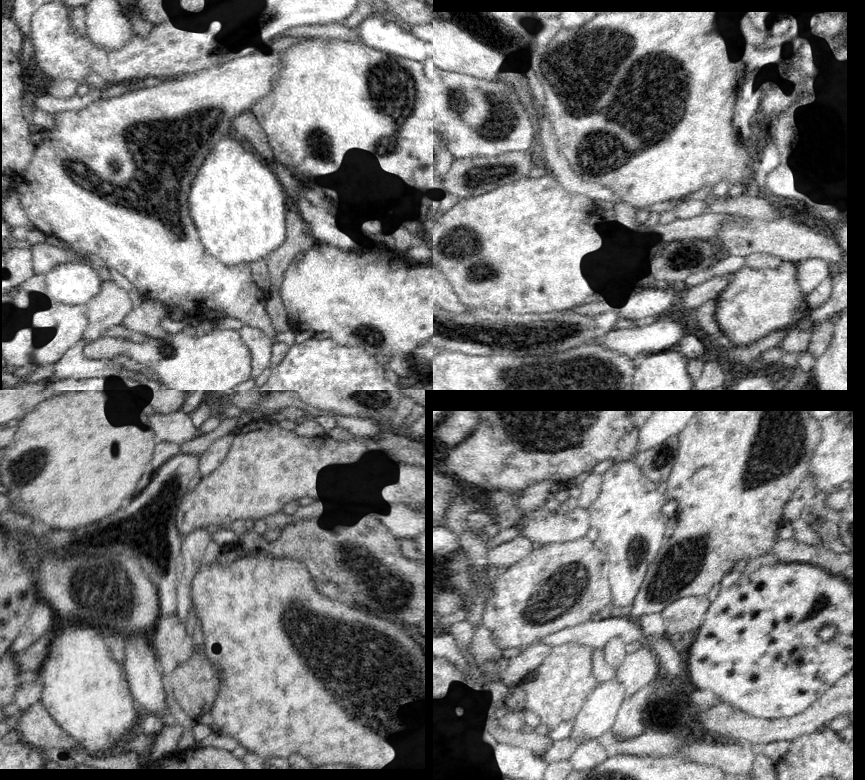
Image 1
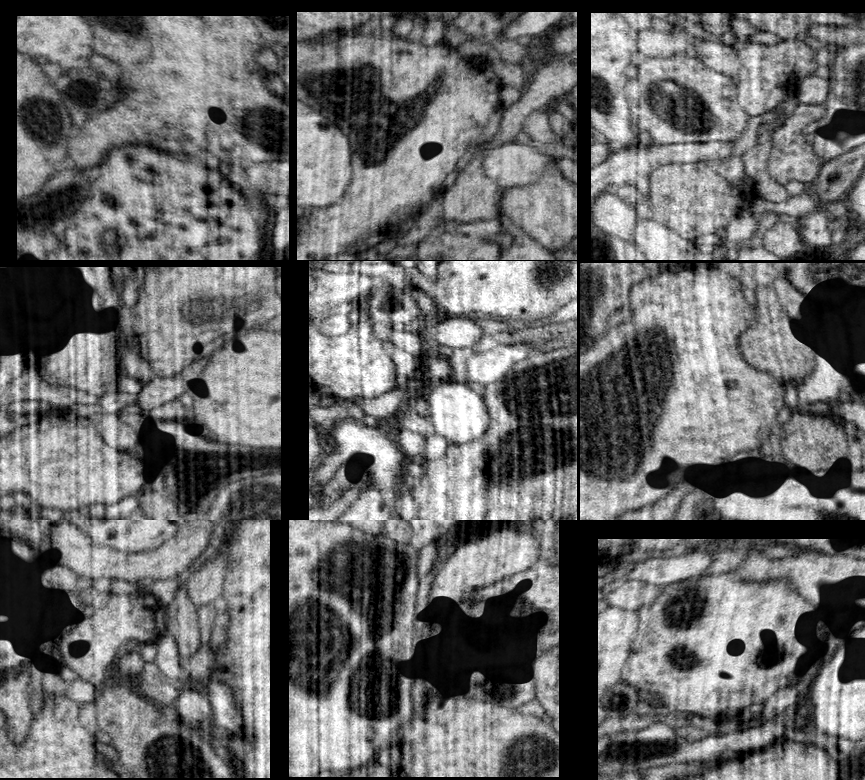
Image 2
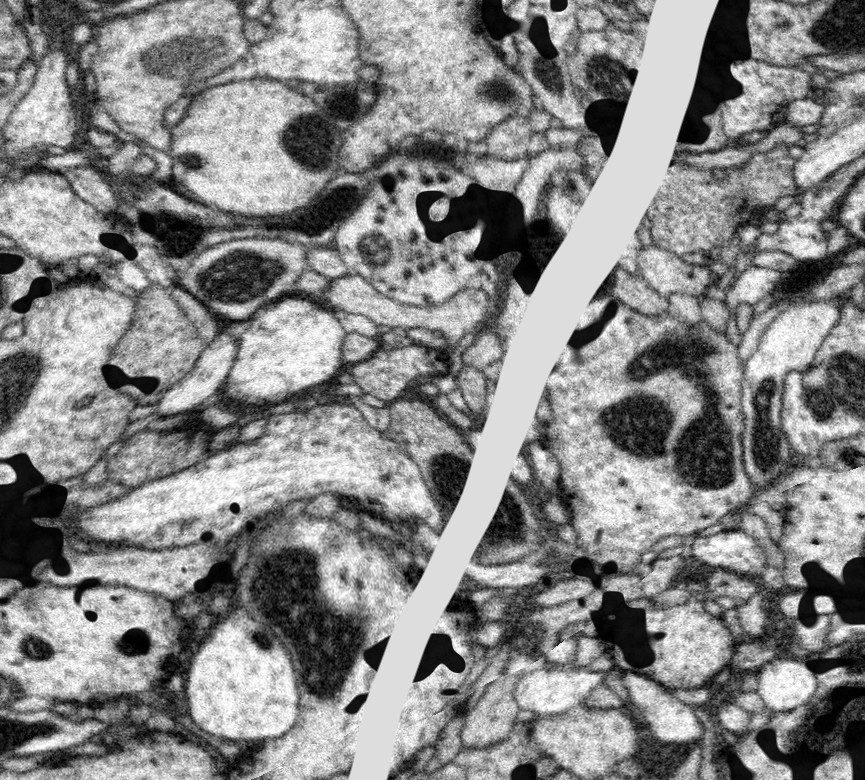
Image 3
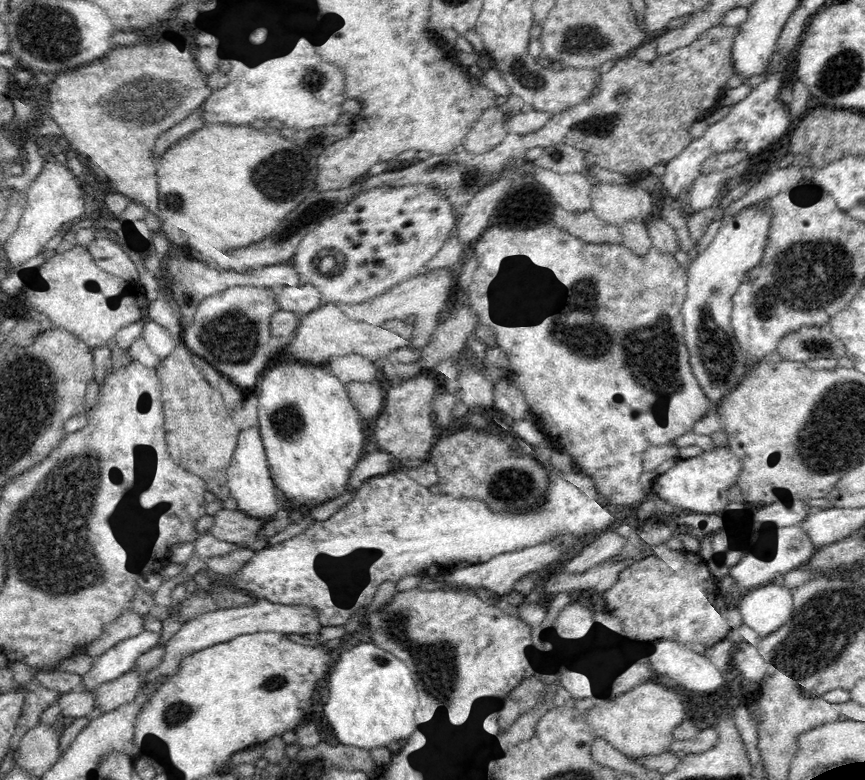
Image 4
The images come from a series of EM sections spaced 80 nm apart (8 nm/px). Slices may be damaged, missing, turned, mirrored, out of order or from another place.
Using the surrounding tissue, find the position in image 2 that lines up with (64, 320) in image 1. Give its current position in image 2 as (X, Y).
(521, 192)

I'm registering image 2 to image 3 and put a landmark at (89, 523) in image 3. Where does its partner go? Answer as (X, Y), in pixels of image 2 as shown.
(764, 508)

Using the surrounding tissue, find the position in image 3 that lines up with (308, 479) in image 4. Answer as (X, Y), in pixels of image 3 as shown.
(258, 398)

